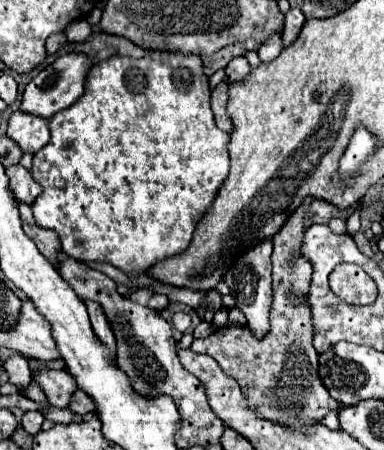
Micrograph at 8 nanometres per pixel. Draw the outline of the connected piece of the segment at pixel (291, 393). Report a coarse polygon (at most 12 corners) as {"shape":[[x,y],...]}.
{"shape":[[306,210],[272,238],[272,330],[190,346],[258,418],[298,432],[342,404],[318,376],[300,254]]}

